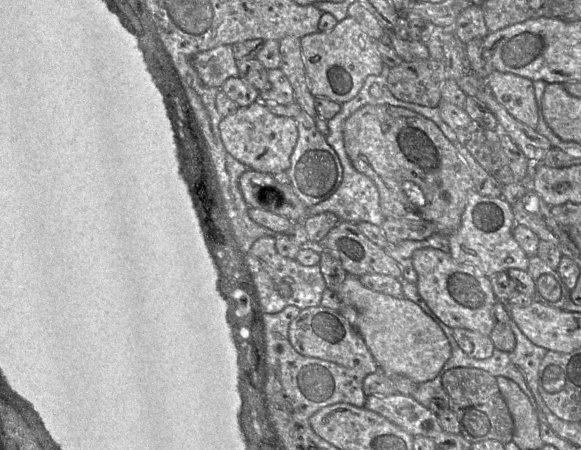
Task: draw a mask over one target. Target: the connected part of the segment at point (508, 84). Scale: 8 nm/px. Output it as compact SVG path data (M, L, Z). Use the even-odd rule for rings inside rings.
M494 70L487 84L496 100L518 121L536 129L539 121L533 81L509 72Z

